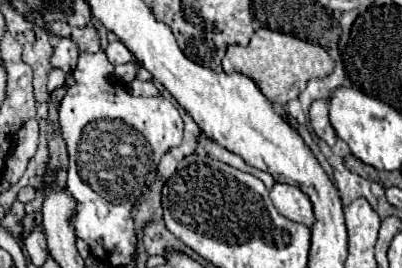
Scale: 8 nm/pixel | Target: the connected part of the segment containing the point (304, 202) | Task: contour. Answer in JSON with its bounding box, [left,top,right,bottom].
[271,183,315,227]

